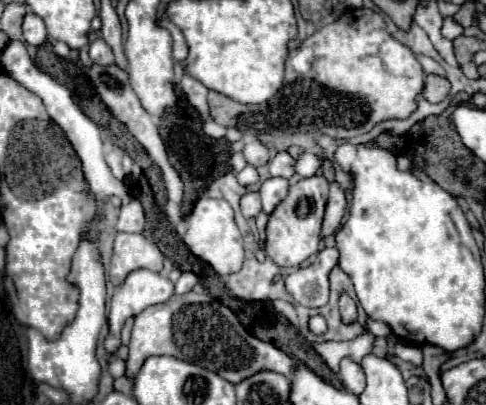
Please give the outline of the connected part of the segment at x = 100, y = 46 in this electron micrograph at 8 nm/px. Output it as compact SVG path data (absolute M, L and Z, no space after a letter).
M98 37L98 39L90 45L90 59L92 59L92 63L98 63L98 65L110 65L110 63L114 63L112 49L106 45L104 39Z

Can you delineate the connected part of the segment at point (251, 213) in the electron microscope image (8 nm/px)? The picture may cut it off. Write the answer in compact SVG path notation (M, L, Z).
M246 193L240 201L240 207L242 207L242 215L246 219L250 217L256 217L260 211L262 211L262 203L260 203L260 195L258 193Z

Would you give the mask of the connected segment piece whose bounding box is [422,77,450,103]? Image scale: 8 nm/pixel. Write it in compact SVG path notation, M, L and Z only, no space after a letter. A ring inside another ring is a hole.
M426 77L426 87L422 91L422 97L428 99L430 103L440 103L446 99L448 91L450 91L450 85L428 85L428 77Z

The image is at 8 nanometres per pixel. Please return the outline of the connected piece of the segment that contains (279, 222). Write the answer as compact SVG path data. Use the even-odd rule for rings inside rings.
M312 175L308 179L300 179L290 187L288 197L274 209L266 225L266 255L278 267L298 267L310 255L318 253L320 243L320 227L324 209L328 203L330 183L324 175Z

